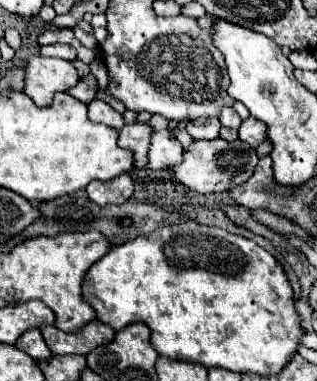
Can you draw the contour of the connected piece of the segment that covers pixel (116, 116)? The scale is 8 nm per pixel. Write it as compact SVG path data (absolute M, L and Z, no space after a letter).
M94 99L94 101L88 105L88 117L90 117L92 121L96 121L96 123L104 123L104 125L114 127L114 129L118 129L118 131L120 131L122 125L124 125L122 113L114 111L108 103L104 103L104 101L100 101L100 99Z

